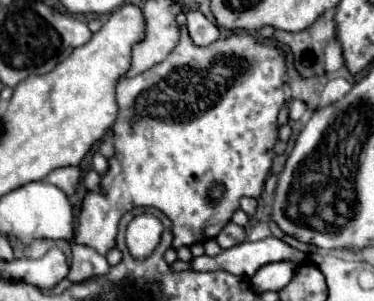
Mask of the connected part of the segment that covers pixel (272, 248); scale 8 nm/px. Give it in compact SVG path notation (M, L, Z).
M266 237L262 241L244 241L240 245L234 245L230 249L224 249L216 257L196 257L192 259L192 269L196 271L218 271L224 269L232 275L240 277L252 277L260 267L276 261L292 261L292 263L304 263L308 255L304 251L298 251L284 241L276 237Z

